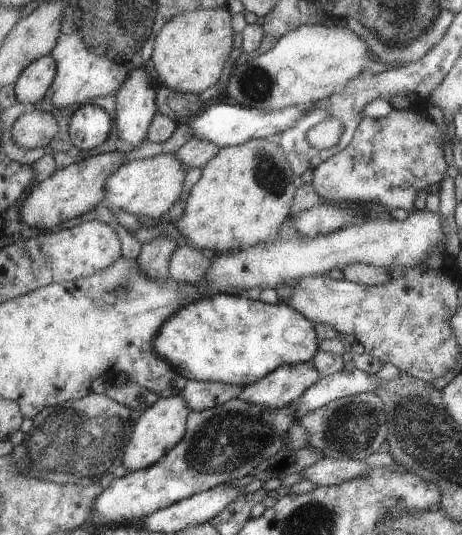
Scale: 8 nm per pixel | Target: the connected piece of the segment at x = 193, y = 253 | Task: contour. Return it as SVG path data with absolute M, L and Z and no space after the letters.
M176 246L169 256L168 277L175 282L197 284L209 268L210 254L191 246Z

